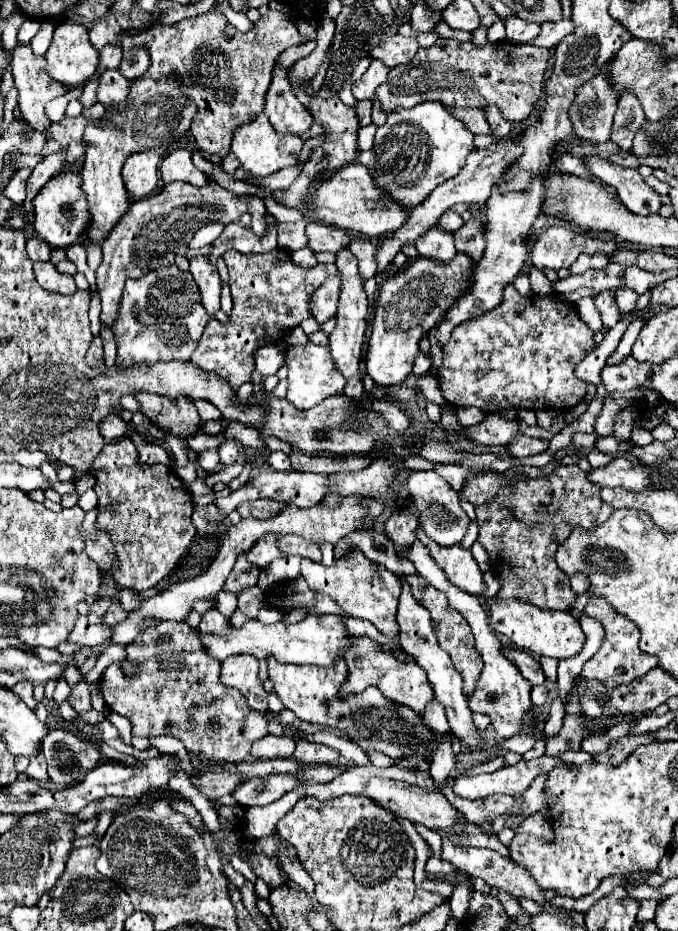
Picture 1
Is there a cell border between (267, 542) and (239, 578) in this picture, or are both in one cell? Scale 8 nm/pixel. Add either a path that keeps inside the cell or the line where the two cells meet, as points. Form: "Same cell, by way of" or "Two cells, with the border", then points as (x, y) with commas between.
Two cells, with the border (247, 552), (247, 558), (254, 565), (257, 565), (261, 569)

